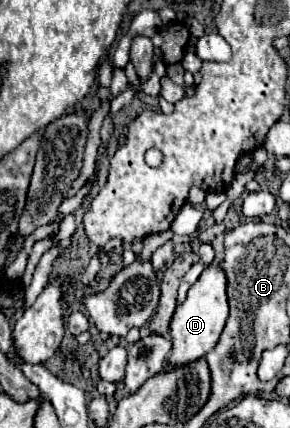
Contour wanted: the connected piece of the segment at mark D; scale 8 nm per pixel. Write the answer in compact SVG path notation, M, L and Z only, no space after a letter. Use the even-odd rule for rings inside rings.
M214 259L210 265L204 267L198 281L188 289L188 297L182 305L178 305L172 323L170 323L170 337L172 337L172 355L168 359L168 367L176 367L182 363L192 363L194 359L204 357L210 353L224 329L228 319L228 297L226 297L226 273L222 269L222 261Z

